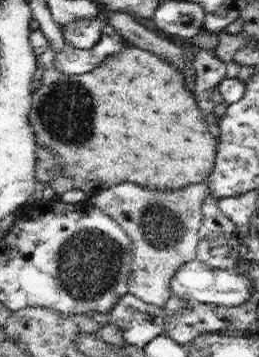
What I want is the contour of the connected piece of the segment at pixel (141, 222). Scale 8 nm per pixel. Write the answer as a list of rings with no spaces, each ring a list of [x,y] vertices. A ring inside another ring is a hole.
[[[207,180],[176,190],[148,189],[144,185],[124,182],[88,199],[92,207],[112,216],[131,240],[132,264],[127,282],[130,294],[158,308],[168,302],[176,271],[197,259],[199,229],[203,223],[201,207],[209,193]]]

